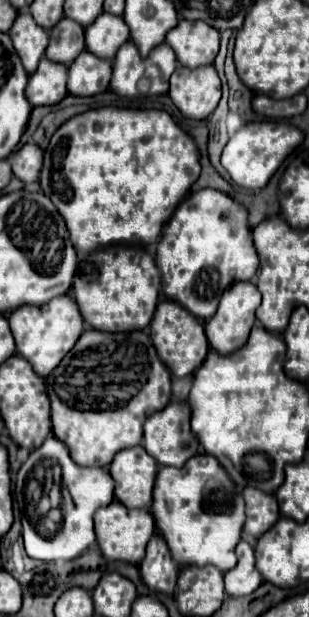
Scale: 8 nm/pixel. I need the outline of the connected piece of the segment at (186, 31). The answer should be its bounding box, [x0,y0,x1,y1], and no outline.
[165,19,219,69]

